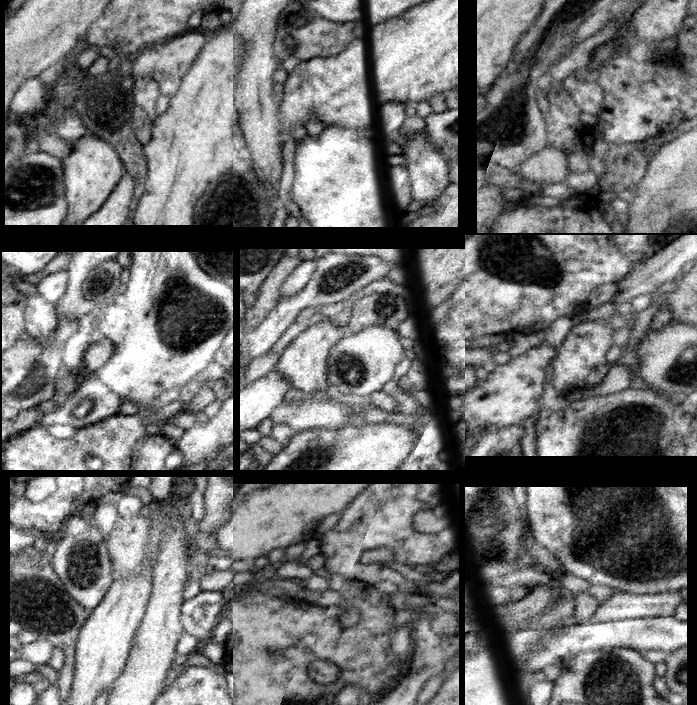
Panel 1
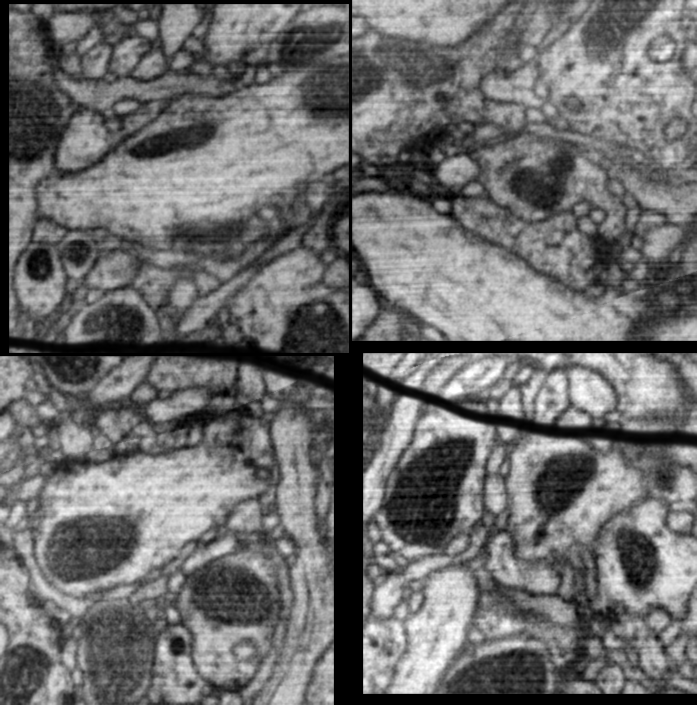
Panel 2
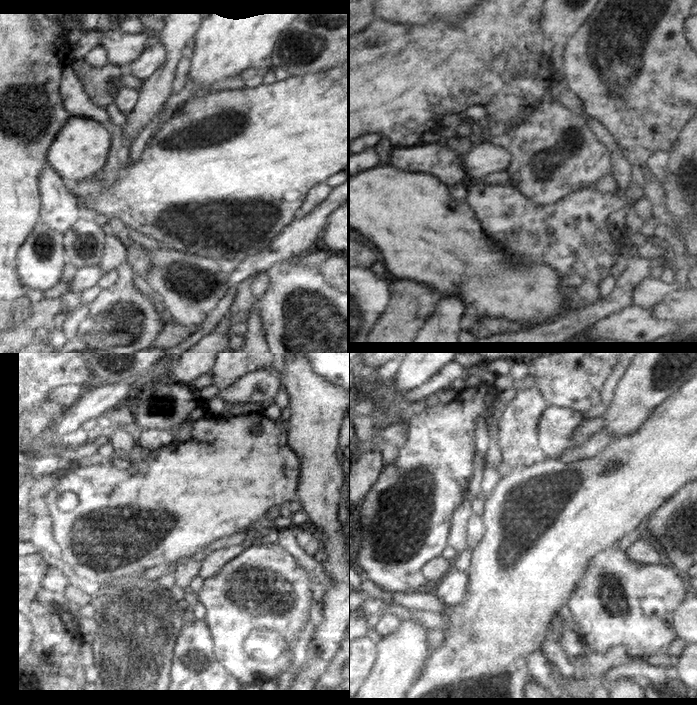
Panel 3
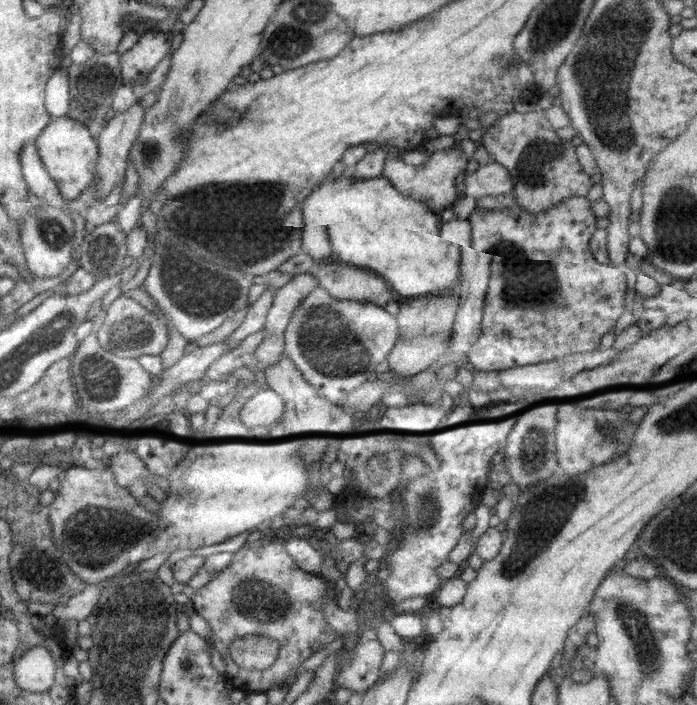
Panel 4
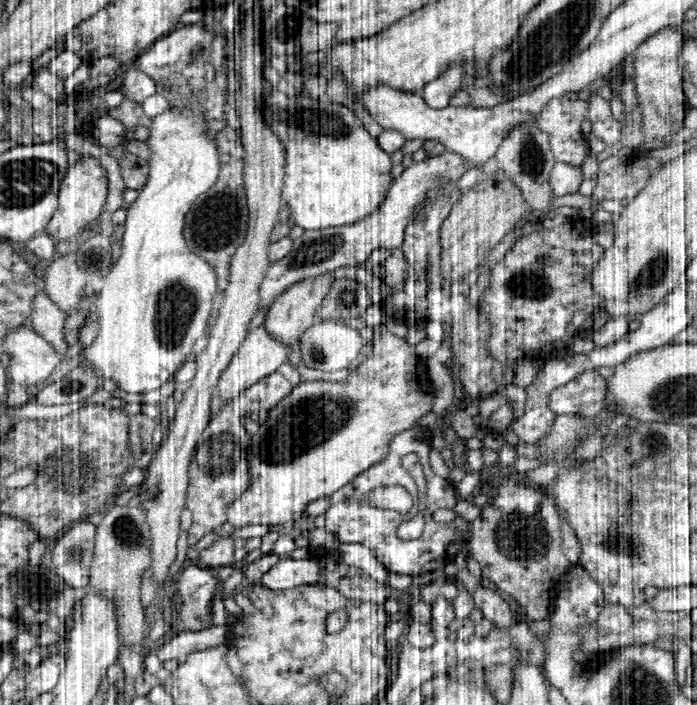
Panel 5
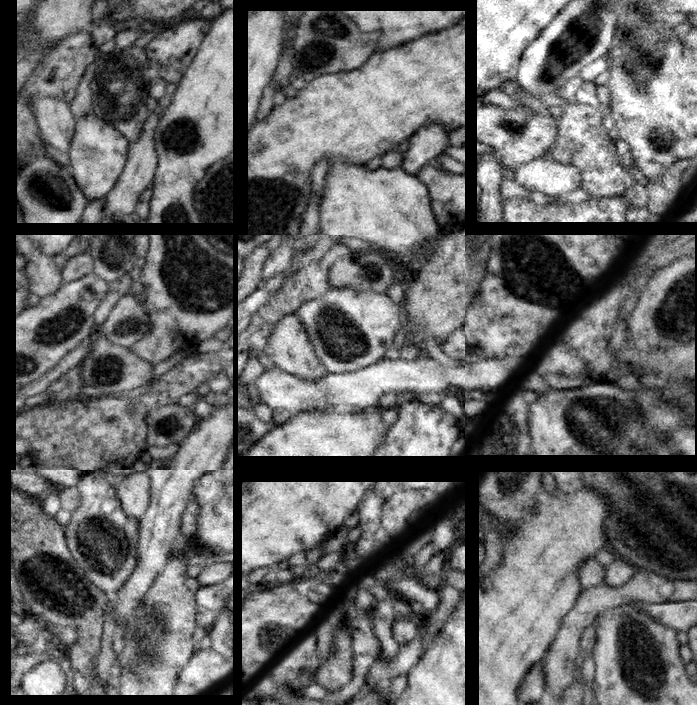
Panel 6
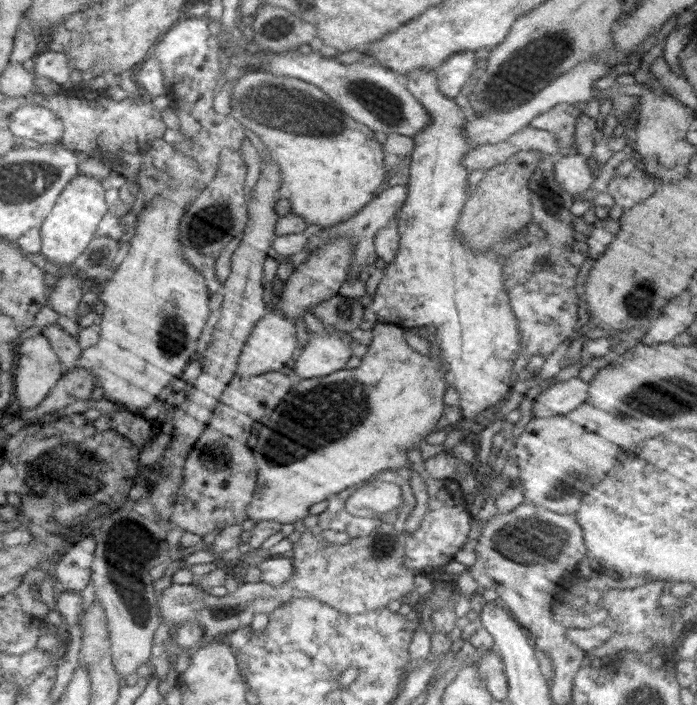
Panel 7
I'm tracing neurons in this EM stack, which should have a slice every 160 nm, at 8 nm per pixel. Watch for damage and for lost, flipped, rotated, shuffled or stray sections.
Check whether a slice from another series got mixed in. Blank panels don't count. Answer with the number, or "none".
none

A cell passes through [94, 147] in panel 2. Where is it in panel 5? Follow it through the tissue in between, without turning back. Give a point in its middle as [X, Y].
[84, 191]

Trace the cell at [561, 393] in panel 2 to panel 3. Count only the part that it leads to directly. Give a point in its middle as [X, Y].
[519, 424]

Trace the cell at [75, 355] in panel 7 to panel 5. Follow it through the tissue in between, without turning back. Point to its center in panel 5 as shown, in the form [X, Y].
[48, 320]

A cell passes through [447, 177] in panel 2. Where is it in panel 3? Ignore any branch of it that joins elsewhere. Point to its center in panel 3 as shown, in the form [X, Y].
[484, 159]

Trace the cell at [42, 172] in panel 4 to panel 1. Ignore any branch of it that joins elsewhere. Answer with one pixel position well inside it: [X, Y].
[30, 100]

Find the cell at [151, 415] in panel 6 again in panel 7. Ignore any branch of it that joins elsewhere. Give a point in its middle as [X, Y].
[137, 430]

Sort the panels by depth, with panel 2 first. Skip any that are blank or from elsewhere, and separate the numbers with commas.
2, 3, 4, 6, 1, 5, 7

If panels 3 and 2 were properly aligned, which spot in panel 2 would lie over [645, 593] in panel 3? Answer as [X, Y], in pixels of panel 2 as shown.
[675, 574]

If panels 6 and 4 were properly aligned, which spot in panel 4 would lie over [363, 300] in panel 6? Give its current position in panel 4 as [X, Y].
[360, 323]

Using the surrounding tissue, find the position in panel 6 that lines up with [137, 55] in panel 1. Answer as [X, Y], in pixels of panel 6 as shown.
[148, 46]

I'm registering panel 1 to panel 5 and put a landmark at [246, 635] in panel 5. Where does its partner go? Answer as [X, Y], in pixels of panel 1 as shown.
[241, 662]

